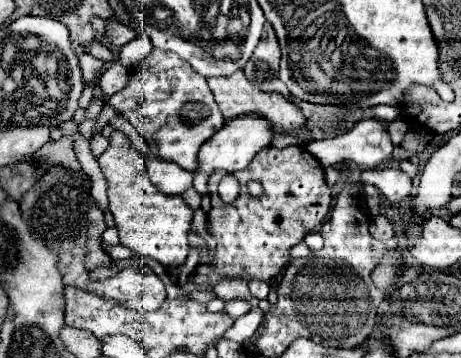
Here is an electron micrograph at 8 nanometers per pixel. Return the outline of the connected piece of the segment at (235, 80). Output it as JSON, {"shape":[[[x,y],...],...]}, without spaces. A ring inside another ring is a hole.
{"shape":[[[238,71],[234,75],[230,75],[230,77],[210,77],[206,81],[208,81],[208,87],[214,93],[214,99],[216,99],[216,103],[218,103],[218,107],[220,107],[220,111],[222,111],[226,121],[230,117],[240,115],[240,113],[256,111],[256,113],[264,113],[266,117],[270,117],[272,125],[276,125],[276,131],[288,131],[288,129],[298,131],[306,123],[304,113],[302,113],[302,109],[296,103],[288,103],[280,93],[264,93],[264,91],[260,91],[258,87],[254,87],[246,79],[244,71]]]}

